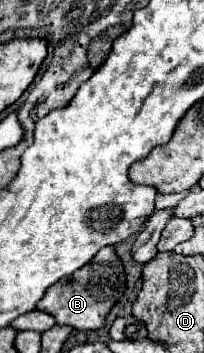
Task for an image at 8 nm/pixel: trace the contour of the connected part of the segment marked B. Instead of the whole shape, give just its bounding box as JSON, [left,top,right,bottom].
[36,247,126,331]

